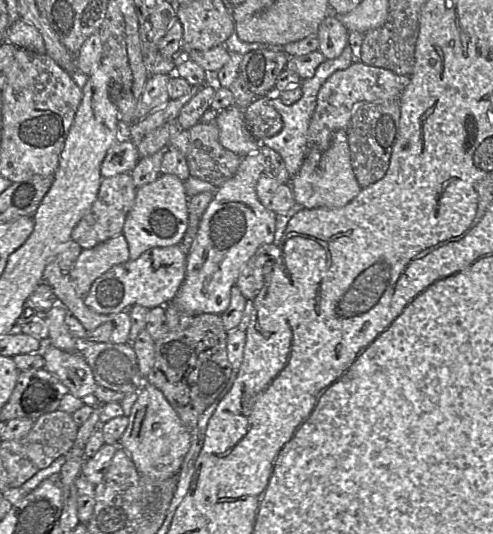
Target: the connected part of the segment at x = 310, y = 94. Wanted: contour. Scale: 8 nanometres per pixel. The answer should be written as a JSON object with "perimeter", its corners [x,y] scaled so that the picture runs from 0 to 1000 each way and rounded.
{"perimeter":[[[704,84],[688,107],[671,112],[659,112],[645,124],[635,144],[611,152],[609,163],[613,167],[613,182],[602,191],[582,197],[574,195],[566,185],[546,185],[546,195],[552,197],[570,215],[574,238],[560,253],[546,258],[533,258],[523,264],[527,264],[527,275],[540,273],[552,277],[570,290],[578,301],[584,322],[592,330],[606,320],[621,292],[625,292],[625,242],[641,204],[643,178],[649,165],[680,133],[702,129],[714,118],[716,97],[712,88]]]}

